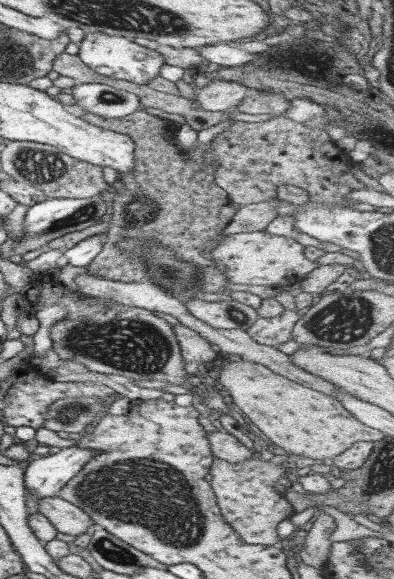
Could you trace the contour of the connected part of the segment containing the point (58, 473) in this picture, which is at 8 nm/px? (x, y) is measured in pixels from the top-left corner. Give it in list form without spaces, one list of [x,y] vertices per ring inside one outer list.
[[[72,445],[25,463],[23,481],[28,494],[25,497],[27,512],[38,513],[37,500],[58,494],[62,486],[94,455],[92,449]]]

